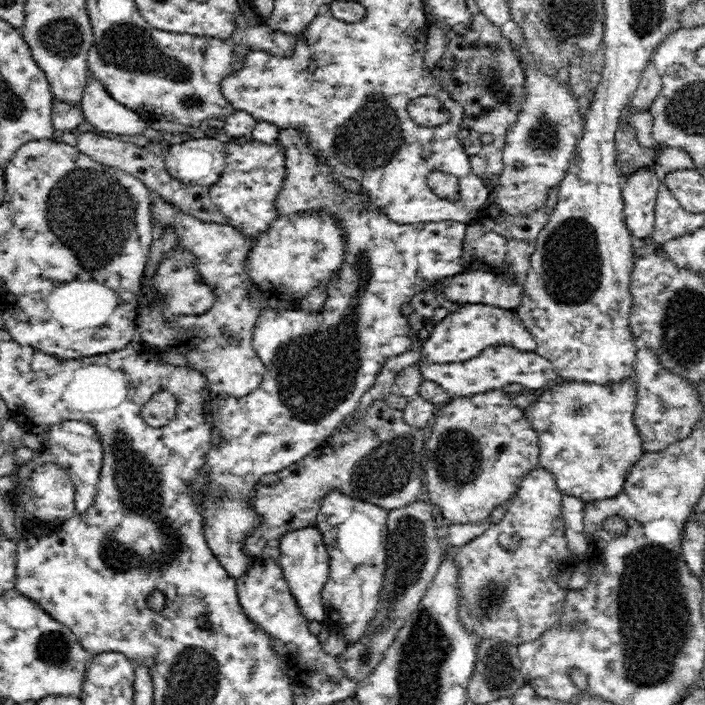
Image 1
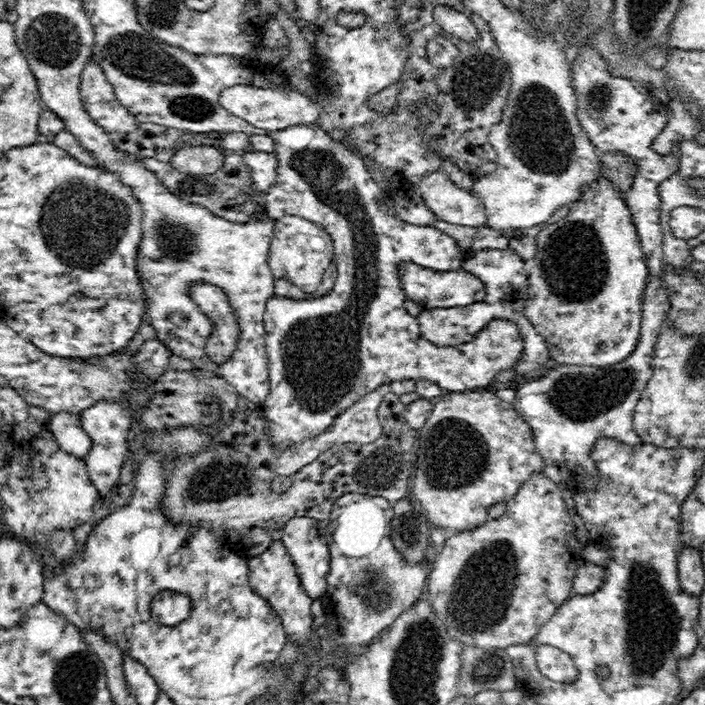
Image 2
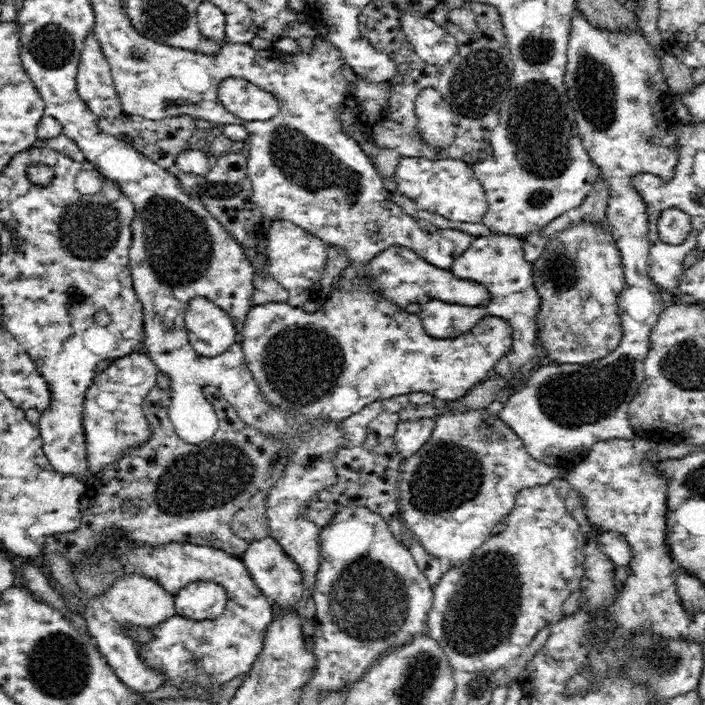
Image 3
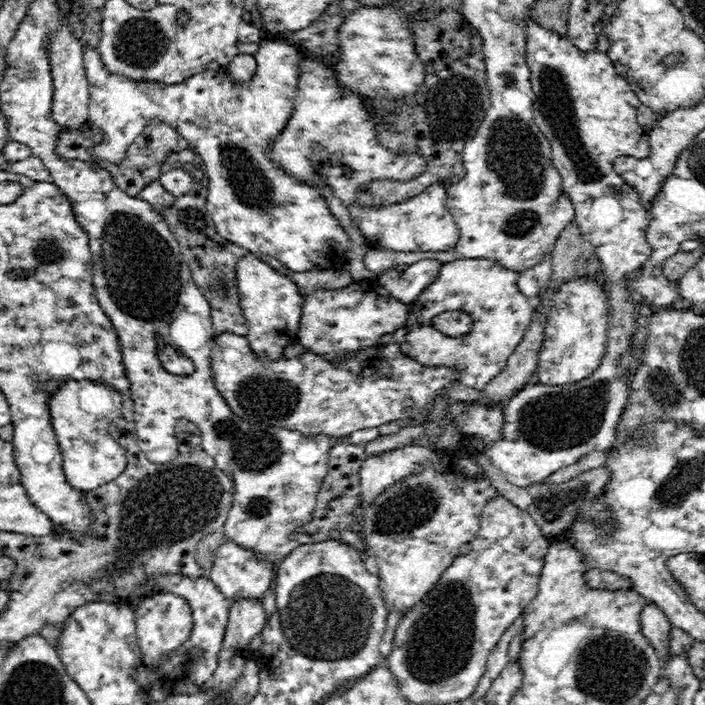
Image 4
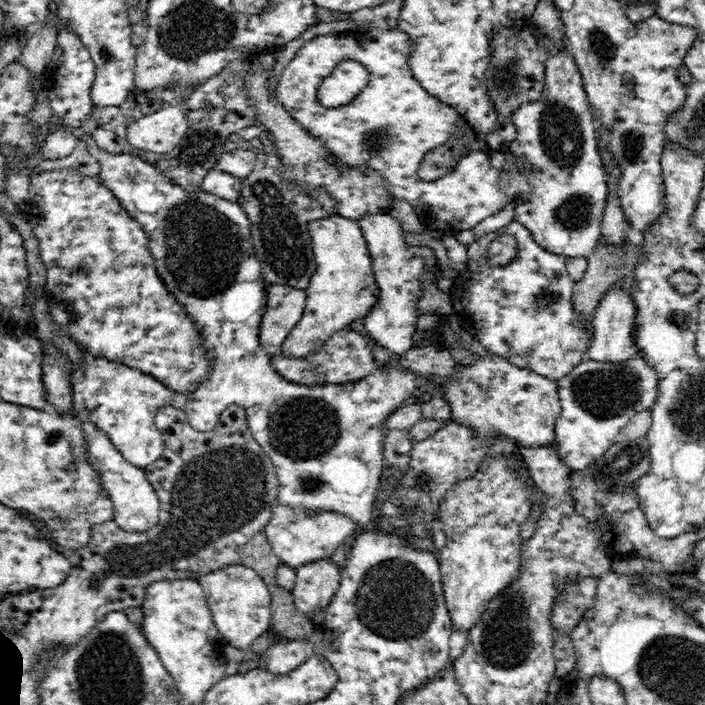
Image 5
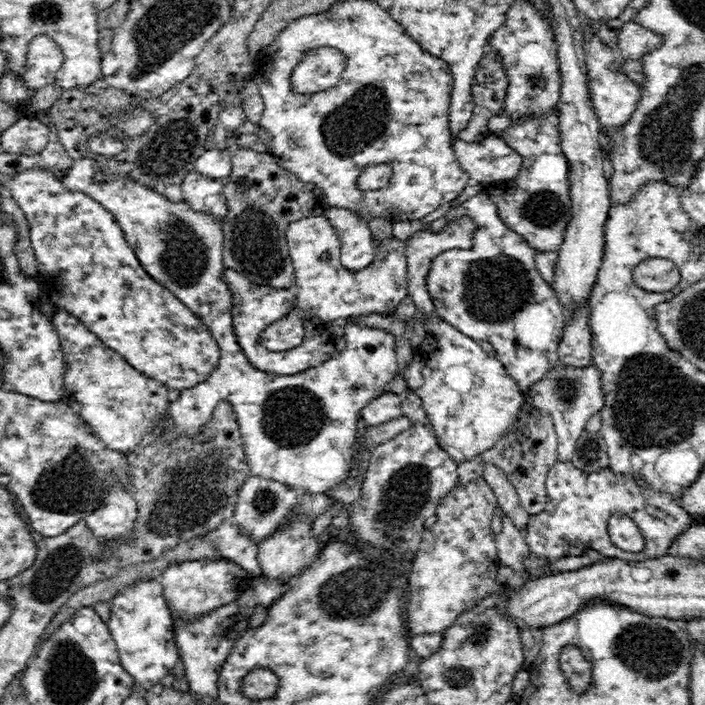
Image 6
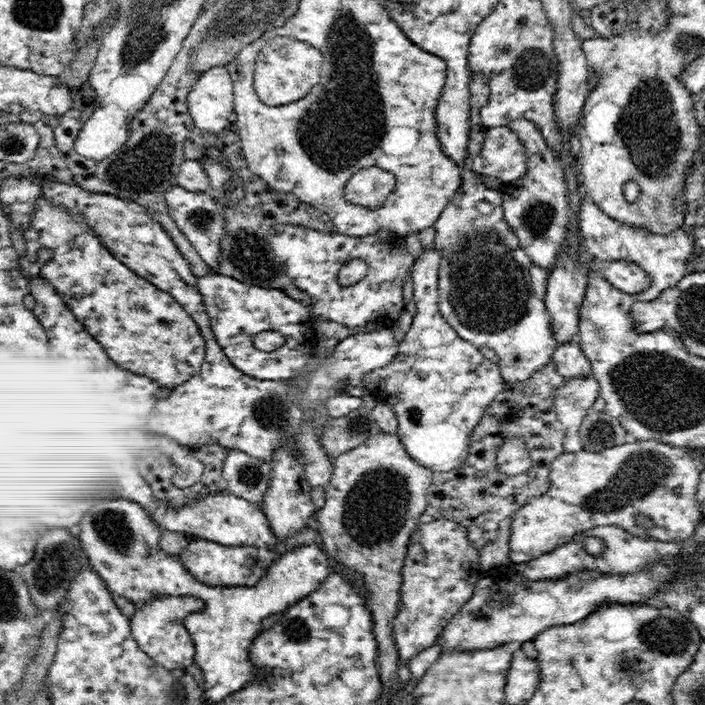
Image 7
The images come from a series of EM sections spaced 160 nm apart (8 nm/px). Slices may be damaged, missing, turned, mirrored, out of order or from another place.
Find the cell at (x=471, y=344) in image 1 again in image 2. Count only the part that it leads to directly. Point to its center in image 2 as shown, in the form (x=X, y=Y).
(x=443, y=327)

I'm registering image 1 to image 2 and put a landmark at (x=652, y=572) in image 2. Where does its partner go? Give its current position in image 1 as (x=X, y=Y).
(x=655, y=569)

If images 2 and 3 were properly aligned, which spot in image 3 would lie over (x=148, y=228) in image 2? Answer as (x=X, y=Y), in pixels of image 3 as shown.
(x=150, y=229)

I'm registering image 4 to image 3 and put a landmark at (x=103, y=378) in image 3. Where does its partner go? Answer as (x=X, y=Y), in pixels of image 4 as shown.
(x=72, y=401)

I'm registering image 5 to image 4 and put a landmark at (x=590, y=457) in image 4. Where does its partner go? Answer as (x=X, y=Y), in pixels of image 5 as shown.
(x=643, y=427)

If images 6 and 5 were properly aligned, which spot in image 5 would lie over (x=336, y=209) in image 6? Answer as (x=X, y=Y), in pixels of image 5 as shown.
(x=369, y=217)

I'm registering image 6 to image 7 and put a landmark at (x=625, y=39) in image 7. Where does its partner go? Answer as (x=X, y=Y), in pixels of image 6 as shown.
(x=633, y=69)

